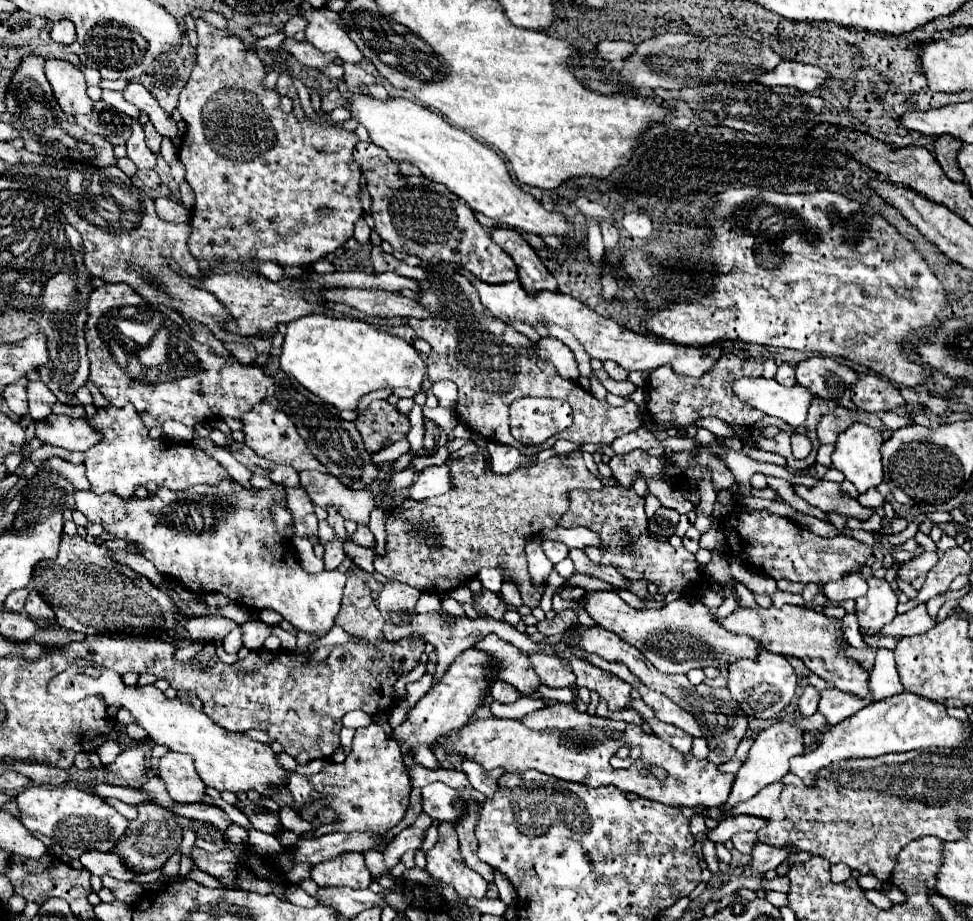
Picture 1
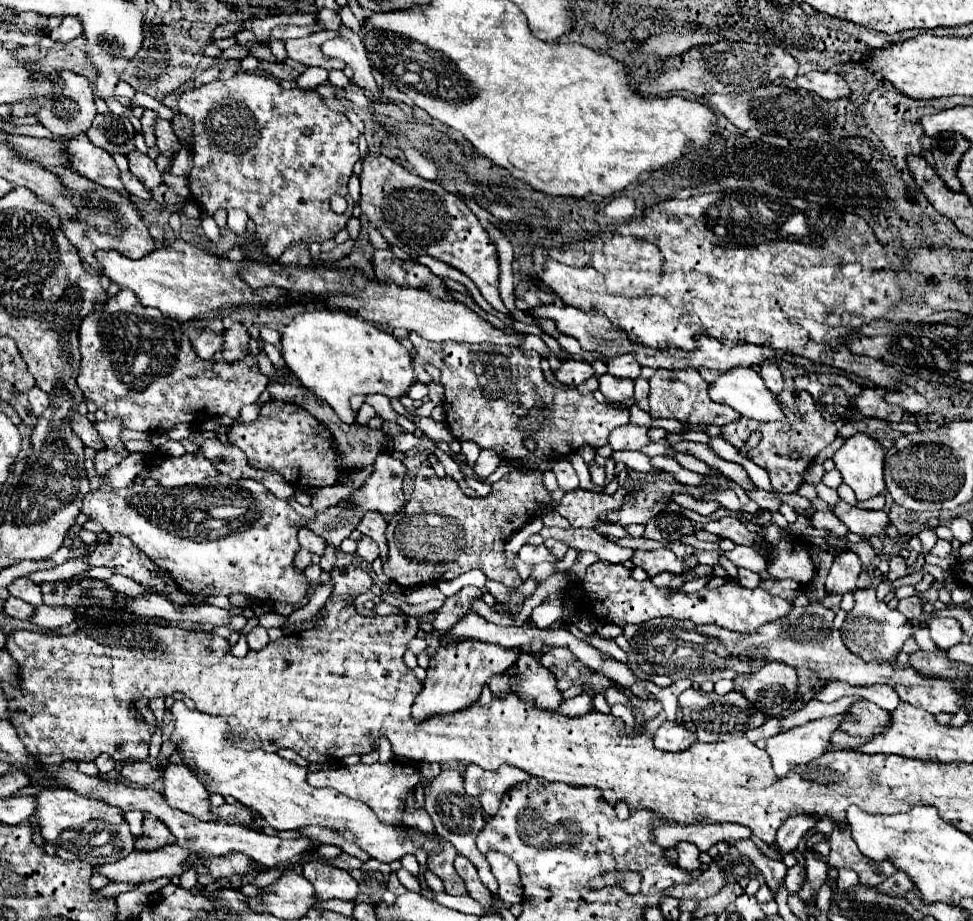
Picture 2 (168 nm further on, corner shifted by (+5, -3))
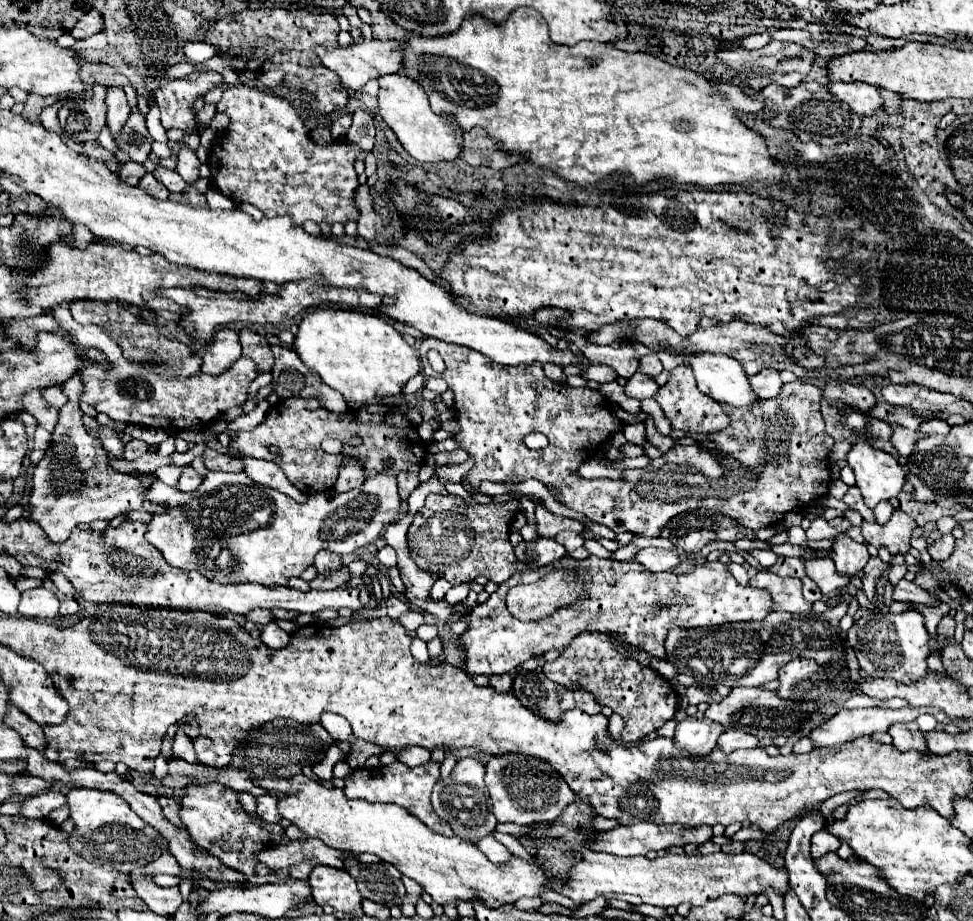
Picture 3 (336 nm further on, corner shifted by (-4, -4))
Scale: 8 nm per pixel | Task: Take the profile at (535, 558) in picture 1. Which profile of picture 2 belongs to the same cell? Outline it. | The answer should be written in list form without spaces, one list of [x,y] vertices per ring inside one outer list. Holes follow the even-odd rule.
[[[523,545],[519,551],[519,559],[529,565],[535,565],[541,561],[555,561],[555,557],[545,549],[545,545]]]

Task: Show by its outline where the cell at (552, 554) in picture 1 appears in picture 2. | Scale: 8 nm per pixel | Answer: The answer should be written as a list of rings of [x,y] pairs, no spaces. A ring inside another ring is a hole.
[[[545,539],[545,547],[557,557],[557,559],[563,559],[565,557],[565,553],[567,553],[567,545],[565,543],[561,543],[561,541],[555,541],[555,539]]]

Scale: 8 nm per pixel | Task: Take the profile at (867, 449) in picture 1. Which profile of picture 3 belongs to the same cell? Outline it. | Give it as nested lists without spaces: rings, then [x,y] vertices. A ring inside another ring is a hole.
[[[856,442],[846,462],[856,474],[856,486],[868,508],[874,508],[882,500],[896,498],[906,482],[898,460],[882,450],[874,450],[868,442]]]

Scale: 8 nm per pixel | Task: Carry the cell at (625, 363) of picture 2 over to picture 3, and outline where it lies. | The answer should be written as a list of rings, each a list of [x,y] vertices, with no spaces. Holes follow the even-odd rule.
[[[652,352],[652,354],[648,354],[648,356],[642,356],[640,358],[640,370],[644,372],[644,374],[648,374],[648,376],[658,376],[664,368],[662,368],[662,362],[660,362],[660,358],[658,358],[658,354],[656,352]]]

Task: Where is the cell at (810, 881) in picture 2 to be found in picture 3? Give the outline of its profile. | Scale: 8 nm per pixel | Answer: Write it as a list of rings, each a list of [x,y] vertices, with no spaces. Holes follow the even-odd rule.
[[[820,830],[812,836],[812,858],[820,858],[822,854],[830,852],[830,850],[838,850],[840,842],[836,836],[828,834],[826,830]]]

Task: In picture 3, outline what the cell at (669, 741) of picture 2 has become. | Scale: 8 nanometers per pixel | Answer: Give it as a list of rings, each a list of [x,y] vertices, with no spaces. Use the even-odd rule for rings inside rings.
[[[688,716],[686,720],[678,722],[674,742],[680,750],[690,752],[692,756],[706,756],[714,750],[718,736],[724,732],[722,724],[716,724],[712,720],[698,720],[694,716]]]

